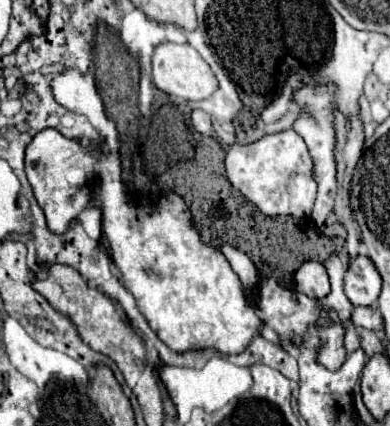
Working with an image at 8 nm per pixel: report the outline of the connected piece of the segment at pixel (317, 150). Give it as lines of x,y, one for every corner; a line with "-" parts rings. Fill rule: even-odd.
325,85
323,91
320,88
305,91
305,95
295,93
295,101
303,107
303,113
295,119
293,123
293,131
299,133
303,137
303,141
309,147
309,153
313,157
315,163
315,173
317,173
317,181
321,183
321,187
325,183
333,183
335,175
337,175
337,161
335,161
335,119
333,119
333,107
335,107
335,87
333,85

